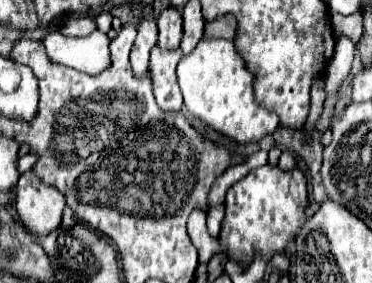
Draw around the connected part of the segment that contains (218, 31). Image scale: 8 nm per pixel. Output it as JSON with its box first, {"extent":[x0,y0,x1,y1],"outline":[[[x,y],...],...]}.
{"extent":[205,16,237,38],"outline":[[[219,16],[213,22],[205,24],[205,38],[233,38],[237,28],[235,16]]]}

